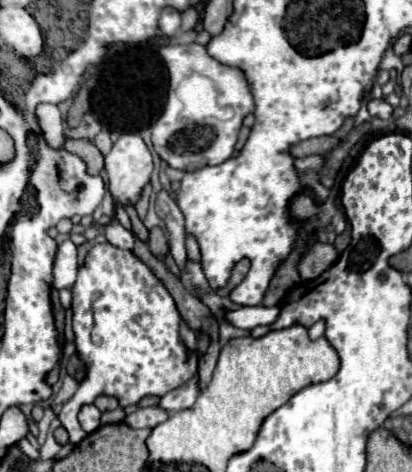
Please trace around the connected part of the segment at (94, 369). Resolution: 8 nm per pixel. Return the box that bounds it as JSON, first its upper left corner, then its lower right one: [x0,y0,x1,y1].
[58,242,196,444]

